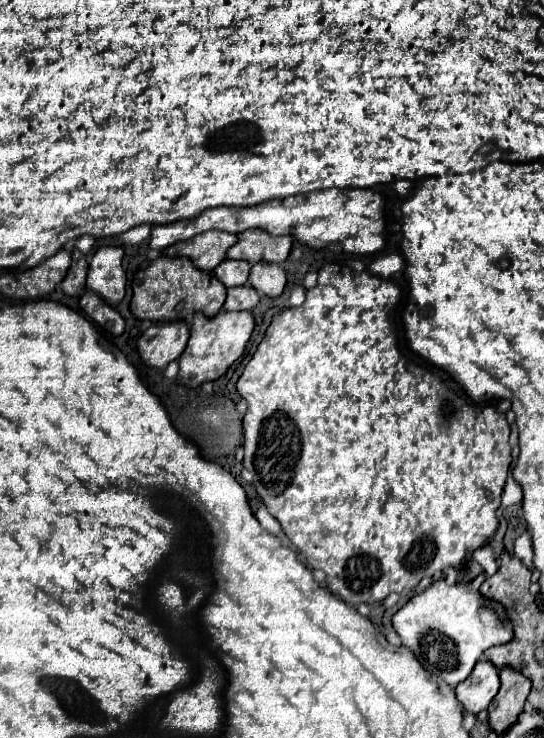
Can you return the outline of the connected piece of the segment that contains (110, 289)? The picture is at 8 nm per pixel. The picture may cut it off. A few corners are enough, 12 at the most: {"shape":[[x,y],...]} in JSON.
{"shape":[[101,246],[91,258],[87,288],[119,304],[127,274],[123,248]]}

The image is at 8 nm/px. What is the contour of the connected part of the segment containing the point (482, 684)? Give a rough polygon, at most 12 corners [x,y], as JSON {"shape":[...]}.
{"shape":[[479,660],[475,672],[455,686],[471,714],[487,708],[499,690],[499,670]]}

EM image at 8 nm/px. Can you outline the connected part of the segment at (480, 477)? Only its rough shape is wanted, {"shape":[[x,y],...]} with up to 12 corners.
{"shape":[[325,264],[237,390],[243,466],[373,604],[497,530],[509,422],[395,366]]}

